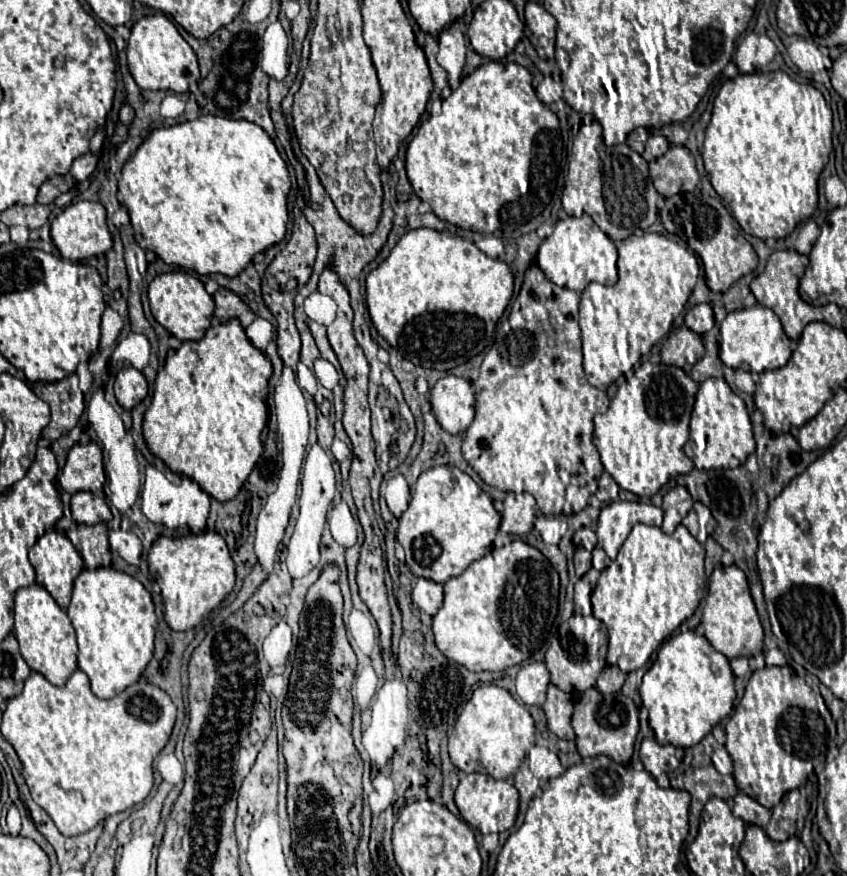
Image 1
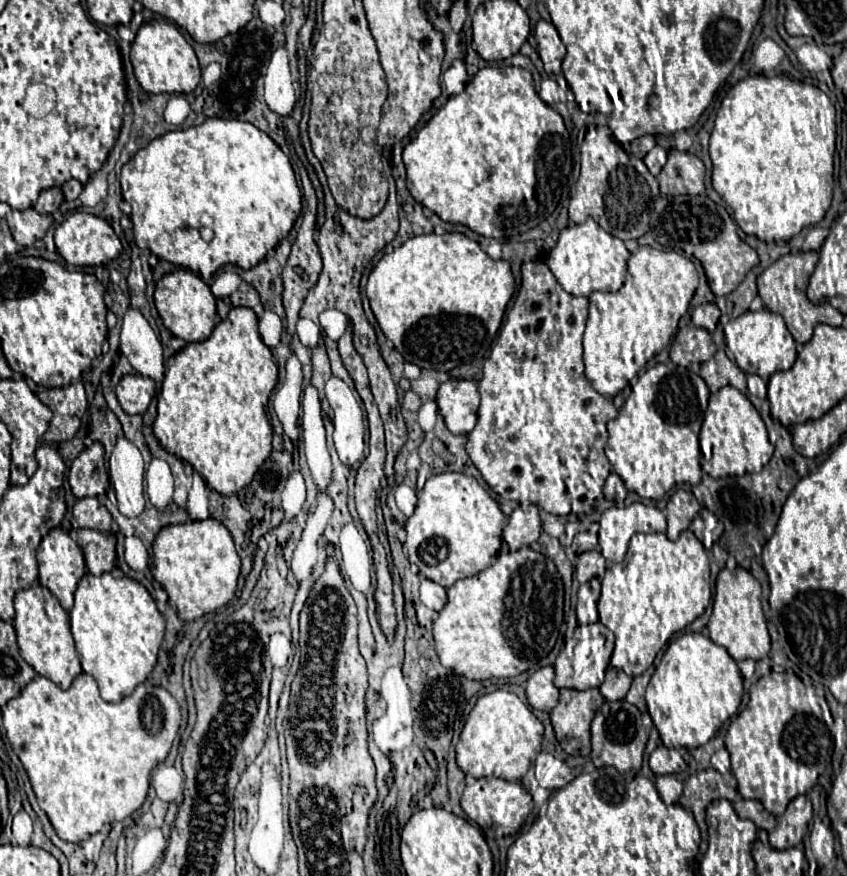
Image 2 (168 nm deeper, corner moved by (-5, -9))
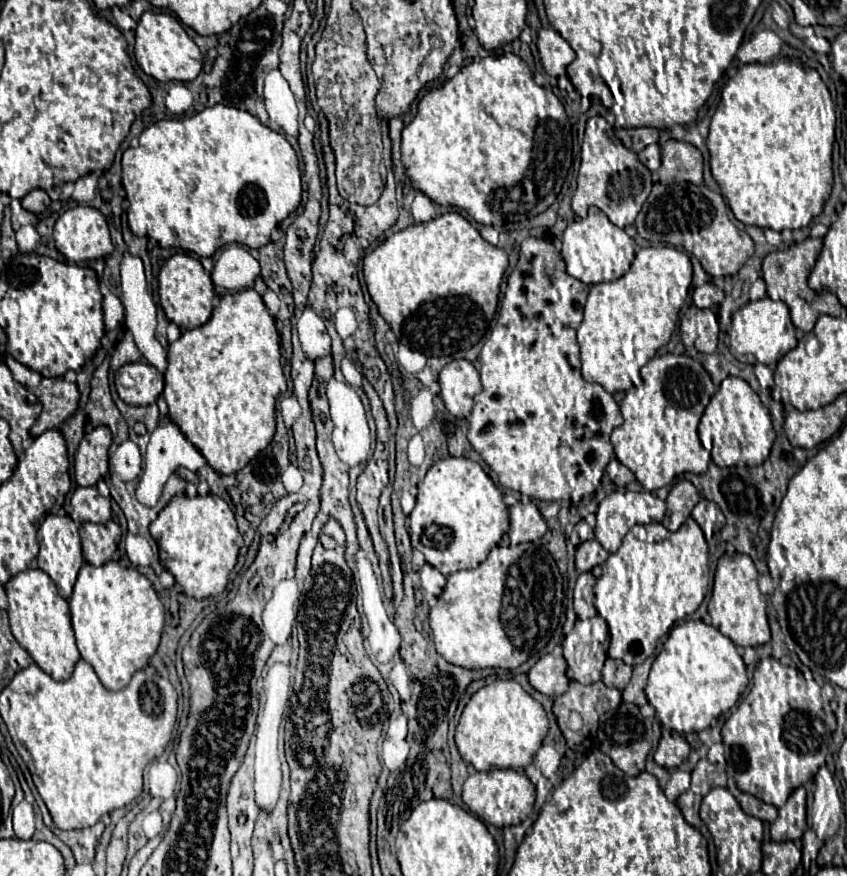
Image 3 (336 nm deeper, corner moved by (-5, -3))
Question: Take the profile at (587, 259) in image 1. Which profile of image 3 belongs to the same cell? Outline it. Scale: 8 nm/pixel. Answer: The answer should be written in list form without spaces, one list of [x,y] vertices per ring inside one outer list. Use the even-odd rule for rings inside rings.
[[[595,206],[589,208],[587,218],[571,222],[561,238],[561,258],[565,262],[567,274],[581,280],[587,286],[599,282],[613,282],[621,278],[629,270],[633,256],[635,242],[625,234],[625,230],[611,224],[609,218]]]

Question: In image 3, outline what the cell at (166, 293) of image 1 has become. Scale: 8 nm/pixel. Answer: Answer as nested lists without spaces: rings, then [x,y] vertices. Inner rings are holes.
[[[185,252],[173,254],[159,272],[159,302],[167,318],[181,330],[191,330],[203,326],[213,312],[215,292],[209,274],[203,270],[201,262]]]

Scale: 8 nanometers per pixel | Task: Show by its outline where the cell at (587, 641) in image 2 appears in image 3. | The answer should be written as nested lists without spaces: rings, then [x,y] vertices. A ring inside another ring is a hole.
[[[600,616],[576,621],[571,634],[566,635],[562,642],[569,680],[593,684],[602,679],[608,651],[605,642],[609,636],[608,626]]]

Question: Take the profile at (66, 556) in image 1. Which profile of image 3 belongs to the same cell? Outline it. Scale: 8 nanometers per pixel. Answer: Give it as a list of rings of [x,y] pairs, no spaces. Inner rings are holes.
[[[49,513],[45,517],[43,524],[39,526],[37,540],[39,540],[39,548],[41,548],[41,550],[39,550],[39,556],[37,556],[37,566],[39,566],[45,574],[49,574],[49,578],[51,578],[51,580],[55,582],[55,586],[57,586],[57,592],[59,592],[63,598],[69,598],[71,592],[73,592],[73,586],[75,586],[77,572],[79,572],[81,566],[83,566],[81,538],[77,524],[75,524],[67,514]]]

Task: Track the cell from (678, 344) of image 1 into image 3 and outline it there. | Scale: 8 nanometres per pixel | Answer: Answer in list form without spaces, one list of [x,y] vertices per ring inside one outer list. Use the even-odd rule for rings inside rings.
[[[689,306],[689,310],[681,318],[679,340],[685,348],[695,348],[705,354],[713,354],[717,348],[717,316],[713,310],[697,310]]]

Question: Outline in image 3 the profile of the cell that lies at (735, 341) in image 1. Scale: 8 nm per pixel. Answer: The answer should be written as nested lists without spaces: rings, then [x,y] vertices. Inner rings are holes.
[[[761,298],[757,302],[749,302],[743,308],[739,308],[731,316],[731,330],[728,332],[730,351],[739,360],[747,364],[777,364],[779,358],[783,358],[789,350],[797,346],[795,338],[795,326],[789,318],[789,308],[785,302],[773,302],[771,298]]]

